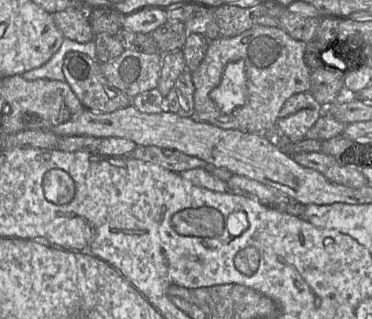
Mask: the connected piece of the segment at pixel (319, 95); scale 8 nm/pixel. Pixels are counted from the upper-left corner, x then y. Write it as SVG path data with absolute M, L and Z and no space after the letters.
M318 68L312 70L309 92L323 106L328 107L341 101L346 72L335 68Z

